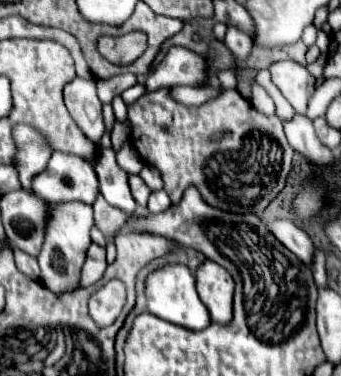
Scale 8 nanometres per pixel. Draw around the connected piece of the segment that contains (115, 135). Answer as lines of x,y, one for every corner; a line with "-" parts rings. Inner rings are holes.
114,122
114,128
112,128
112,148
114,150
120,150
122,142
128,138
128,126
124,122

